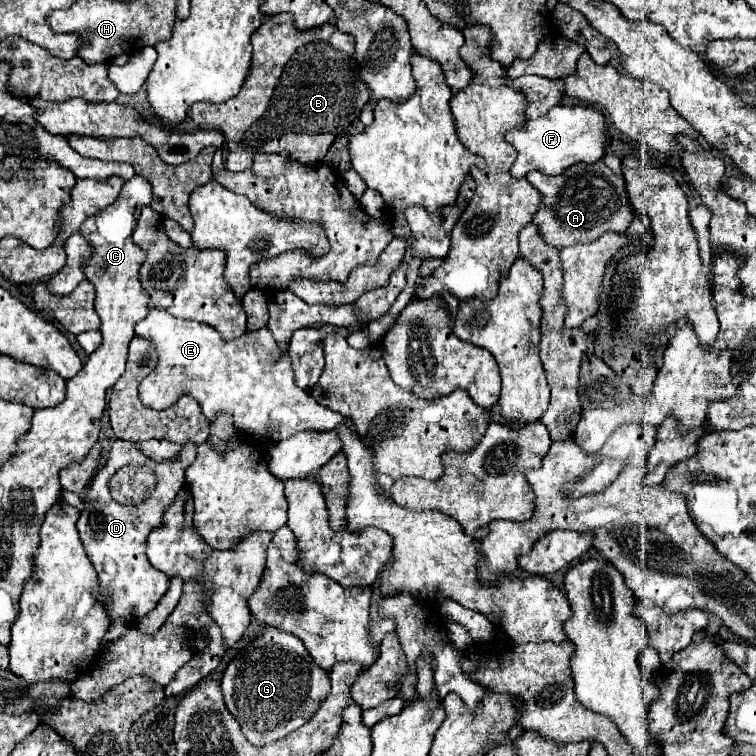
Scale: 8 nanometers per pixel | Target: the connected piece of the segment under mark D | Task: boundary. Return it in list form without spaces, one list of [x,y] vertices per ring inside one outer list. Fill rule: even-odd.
[[[113,440],[107,464],[93,478],[93,482],[89,486],[89,492],[85,496],[85,510],[79,516],[77,530],[79,530],[79,536],[81,536],[83,546],[87,550],[87,556],[93,562],[97,574],[99,574],[99,588],[97,588],[99,594],[97,594],[97,598],[103,600],[105,592],[109,592],[111,598],[113,598],[111,604],[105,604],[111,620],[115,620],[119,616],[129,620],[129,622],[135,622],[135,620],[143,618],[147,612],[151,612],[157,606],[161,596],[169,590],[169,576],[165,576],[163,572],[155,570],[149,564],[147,554],[145,554],[145,544],[147,544],[149,532],[163,526],[163,514],[173,504],[179,490],[183,488],[185,468],[193,464],[195,456],[197,456],[197,446],[183,444],[183,454],[177,460],[155,462],[155,460],[149,460],[147,456],[141,456],[141,452],[137,452],[137,444],[129,444],[125,440]],[[117,474],[123,476],[123,482],[119,486],[111,486],[111,478],[115,478]]]

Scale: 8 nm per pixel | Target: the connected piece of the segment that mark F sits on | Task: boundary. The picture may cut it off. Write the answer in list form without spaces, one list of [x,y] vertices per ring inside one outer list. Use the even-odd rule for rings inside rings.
[[[555,106],[545,116],[529,120],[523,128],[513,128],[505,134],[505,140],[519,152],[511,176],[523,178],[529,170],[541,170],[549,176],[563,174],[569,166],[585,162],[595,164],[603,158],[607,146],[605,116],[591,106]]]

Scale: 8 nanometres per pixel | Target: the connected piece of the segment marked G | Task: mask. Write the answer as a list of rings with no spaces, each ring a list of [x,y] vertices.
[[[265,628],[251,644],[239,650],[221,678],[225,706],[253,746],[265,746],[301,728],[319,710],[329,690],[329,672],[315,664],[297,636],[277,628]]]

